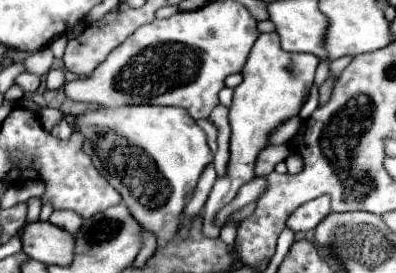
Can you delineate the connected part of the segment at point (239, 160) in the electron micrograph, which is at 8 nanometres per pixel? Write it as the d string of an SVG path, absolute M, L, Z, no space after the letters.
M262 33L242 69L244 81L234 89L234 101L230 107L230 163L226 177L216 179L208 201L204 205L204 235L218 237L220 229L214 225L212 217L220 211L236 193L238 189L248 183L254 173L254 161L258 151L266 145L266 137L274 127L282 121L298 115L300 107L306 103L310 87L314 83L314 71L318 67L318 57L312 53L286 53L280 49L280 39L276 33Z

